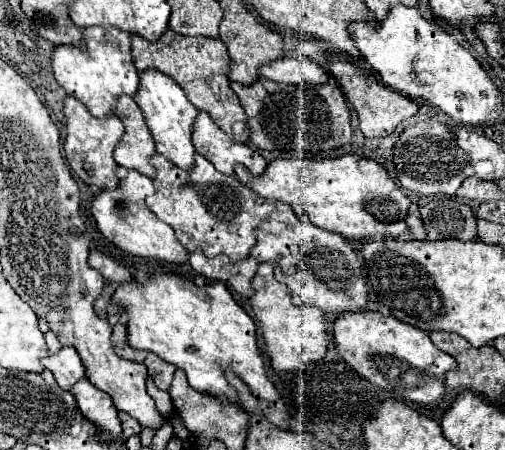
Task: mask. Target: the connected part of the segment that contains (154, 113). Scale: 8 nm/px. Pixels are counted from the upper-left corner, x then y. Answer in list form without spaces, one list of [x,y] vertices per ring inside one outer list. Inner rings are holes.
[[[154,69],[142,71],[142,73],[138,73],[138,77],[140,77],[140,85],[138,85],[138,91],[134,93],[134,101],[142,109],[144,121],[156,143],[156,151],[160,155],[166,155],[176,167],[182,167],[182,169],[192,167],[192,159],[194,159],[196,151],[194,151],[190,135],[192,135],[194,119],[198,115],[196,107],[188,101],[188,97],[180,89],[180,85],[174,79],[170,79],[168,75],[164,75],[162,71],[154,71]]]

